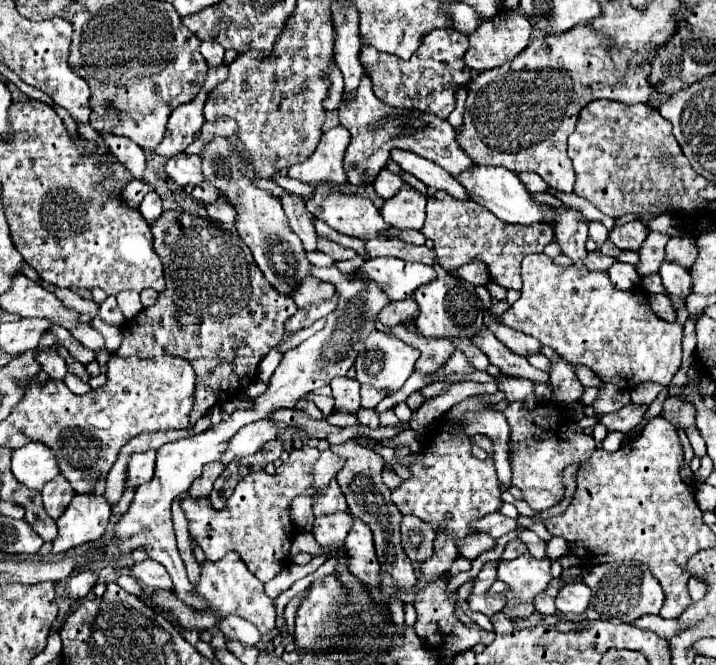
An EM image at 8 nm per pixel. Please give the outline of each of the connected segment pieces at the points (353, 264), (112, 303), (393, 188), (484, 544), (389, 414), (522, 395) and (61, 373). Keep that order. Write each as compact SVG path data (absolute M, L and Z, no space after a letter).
M357 255L354 259L351 259L348 261L337 261L337 262L335 262L335 266L343 274L356 273L361 266L361 257L359 255Z
M108 297L104 303L100 303L100 317L112 325L122 325L124 323L124 315L116 303L116 297Z
M386 167L378 173L378 179L374 181L374 189L382 199L390 199L404 187L404 179L396 173L390 173Z
M478 533L478 535L470 535L464 539L456 539L456 545L458 545L458 549L462 549L462 555L466 559L476 559L484 551L494 549L496 539L486 533Z
M388 409L388 411L384 411L384 413L380 415L380 425L394 425L394 427L402 427L402 431L408 429L408 423L406 423L406 421L400 421L400 419L394 415L392 409Z
M498 375L500 383L498 387L506 393L506 399L512 403L512 401L520 401L520 403L526 403L528 397L534 395L534 385L528 381L528 379L510 379L506 375Z
M50 347L46 351L38 351L38 363L42 363L42 371L48 373L50 381L64 381L64 377L68 375L66 363L64 363L64 359L58 357L54 347Z

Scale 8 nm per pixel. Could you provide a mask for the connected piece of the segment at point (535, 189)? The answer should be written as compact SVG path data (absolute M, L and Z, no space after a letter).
M526 171L526 173L520 173L520 179L526 183L526 187L530 187L532 193L548 193L550 191L550 185L538 173Z

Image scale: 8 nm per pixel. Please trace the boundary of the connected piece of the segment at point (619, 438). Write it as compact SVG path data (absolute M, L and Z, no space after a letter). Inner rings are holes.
M610 431L610 433L606 435L606 439L602 441L602 445L604 445L604 449L608 449L608 451L618 451L618 449L622 447L624 439L626 439L624 433L620 433L620 431Z

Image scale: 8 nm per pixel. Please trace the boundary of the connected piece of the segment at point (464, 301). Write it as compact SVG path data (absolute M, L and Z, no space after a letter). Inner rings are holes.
M434 265L438 277L436 281L430 281L414 293L414 299L420 307L420 315L416 319L416 331L424 337L436 337L436 339L470 339L484 327L484 311L482 301L478 299L474 285L468 281L450 277L448 271L444 271L440 265Z

